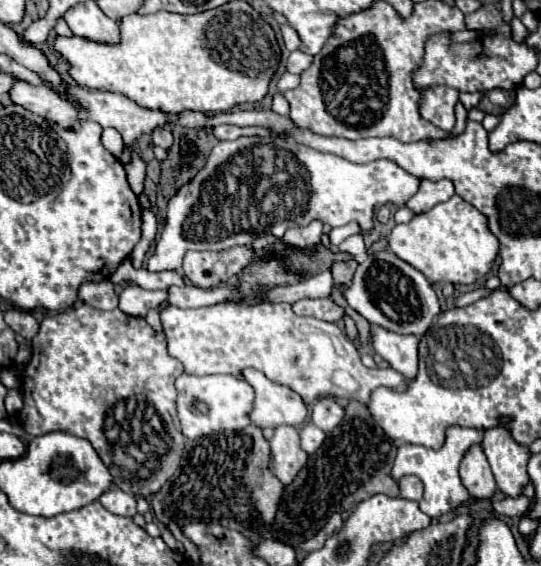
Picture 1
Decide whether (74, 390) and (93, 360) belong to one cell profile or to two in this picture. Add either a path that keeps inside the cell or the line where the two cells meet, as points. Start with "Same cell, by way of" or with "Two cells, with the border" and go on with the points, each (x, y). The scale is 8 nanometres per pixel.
Same cell, by way of (82, 375)

